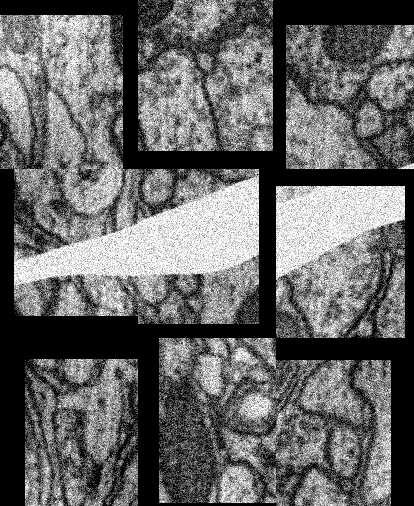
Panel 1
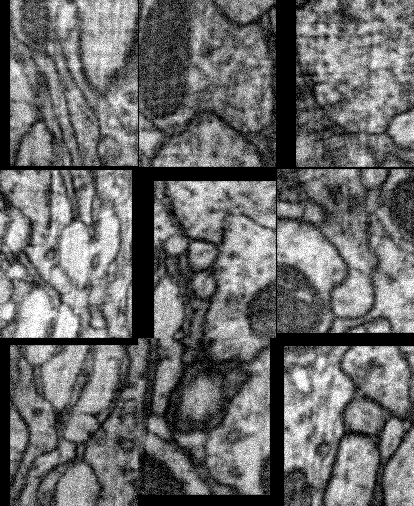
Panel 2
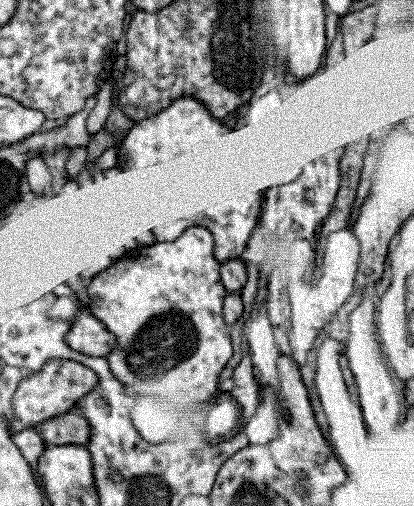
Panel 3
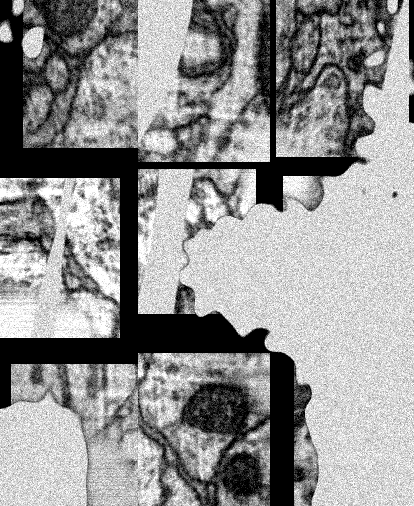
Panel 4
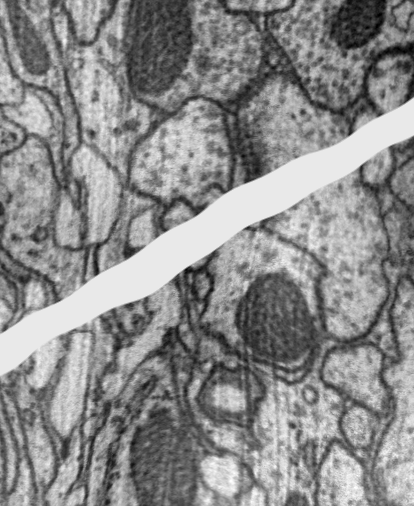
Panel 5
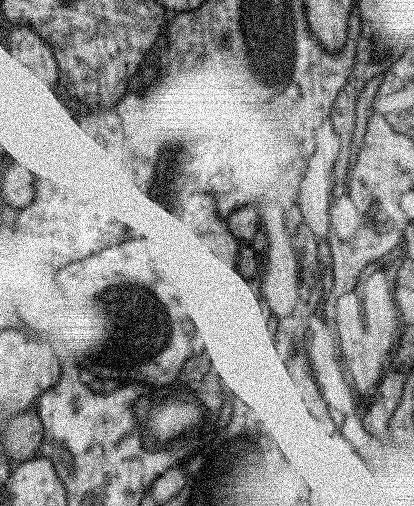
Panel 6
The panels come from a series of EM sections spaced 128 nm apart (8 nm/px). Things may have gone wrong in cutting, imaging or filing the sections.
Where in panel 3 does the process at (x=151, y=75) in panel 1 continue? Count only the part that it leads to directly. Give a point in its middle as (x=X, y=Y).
(x=177, y=142)

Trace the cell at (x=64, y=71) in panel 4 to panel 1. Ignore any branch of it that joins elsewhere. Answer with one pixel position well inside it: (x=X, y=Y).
(x=367, y=118)

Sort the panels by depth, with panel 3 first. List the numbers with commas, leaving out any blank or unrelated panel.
3, 2, 6, 5, 1, 4

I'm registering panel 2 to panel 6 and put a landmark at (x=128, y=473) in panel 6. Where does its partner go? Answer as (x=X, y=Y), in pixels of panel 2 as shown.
(x=240, y=449)

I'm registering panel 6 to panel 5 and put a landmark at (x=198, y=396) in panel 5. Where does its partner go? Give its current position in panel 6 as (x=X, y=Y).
(x=198, y=407)

